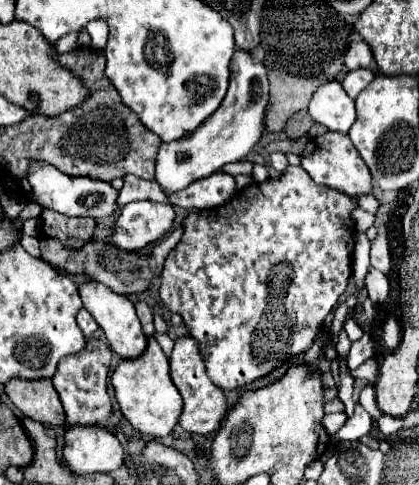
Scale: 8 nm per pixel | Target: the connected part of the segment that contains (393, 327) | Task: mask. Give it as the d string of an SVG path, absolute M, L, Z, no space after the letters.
M389 316L383 324L383 340L387 344L387 348L397 348L399 346L399 340L401 340L401 328L399 328L399 322L395 316Z

